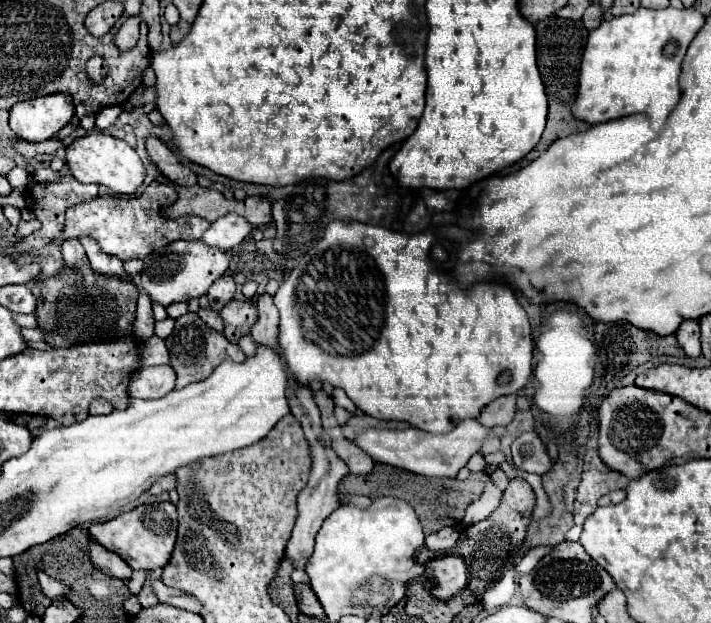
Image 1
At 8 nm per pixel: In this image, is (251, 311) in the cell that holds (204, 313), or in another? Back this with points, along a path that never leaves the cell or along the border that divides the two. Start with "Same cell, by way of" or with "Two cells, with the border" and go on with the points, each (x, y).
Two cells, with the border (219, 312), (224, 324), (223, 333)

